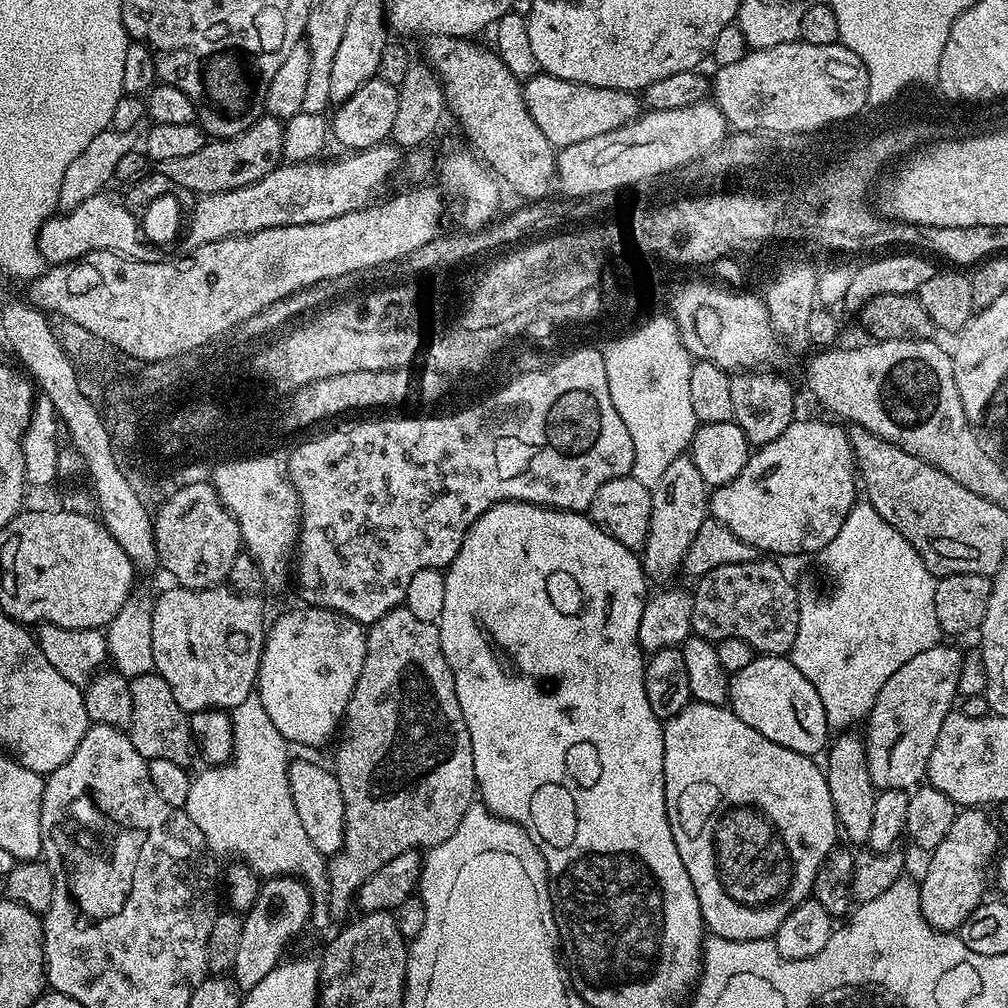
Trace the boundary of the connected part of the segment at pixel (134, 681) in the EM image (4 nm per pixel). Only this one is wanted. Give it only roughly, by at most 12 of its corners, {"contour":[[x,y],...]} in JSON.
{"contour":[[155,670],[128,681],[126,731],[149,761],[188,768],[189,713]]}

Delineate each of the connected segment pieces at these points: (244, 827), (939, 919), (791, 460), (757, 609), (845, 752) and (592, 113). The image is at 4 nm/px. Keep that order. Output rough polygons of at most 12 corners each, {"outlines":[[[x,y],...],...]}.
{"outlines":[[[253,694],[183,810],[213,853],[332,904],[294,810],[290,745]],[[957,811],[919,877],[920,913],[955,933],[985,899],[1001,829]],[[793,419],[710,496],[764,554],[822,553],[856,504],[845,429]],[[772,558],[699,577],[693,633],[788,654],[799,594]],[[841,731],[826,775],[839,831],[867,845],[877,789],[863,739]],[[547,74],[524,84],[538,130],[557,149],[642,115],[637,93]]]}

